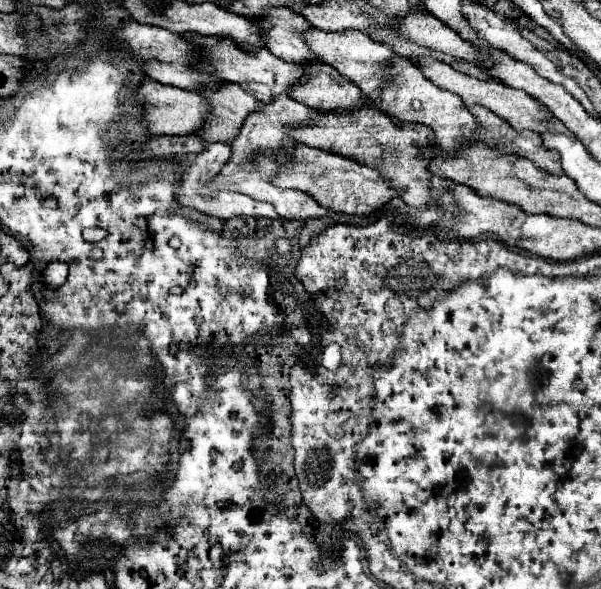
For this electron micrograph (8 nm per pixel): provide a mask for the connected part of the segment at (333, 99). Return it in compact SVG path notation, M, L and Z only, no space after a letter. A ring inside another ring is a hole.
M314 61L314 65L306 65L306 69L310 69L310 77L306 77L306 81L302 81L302 85L290 93L290 97L298 103L322 111L358 109L366 105L362 91L330 65Z

